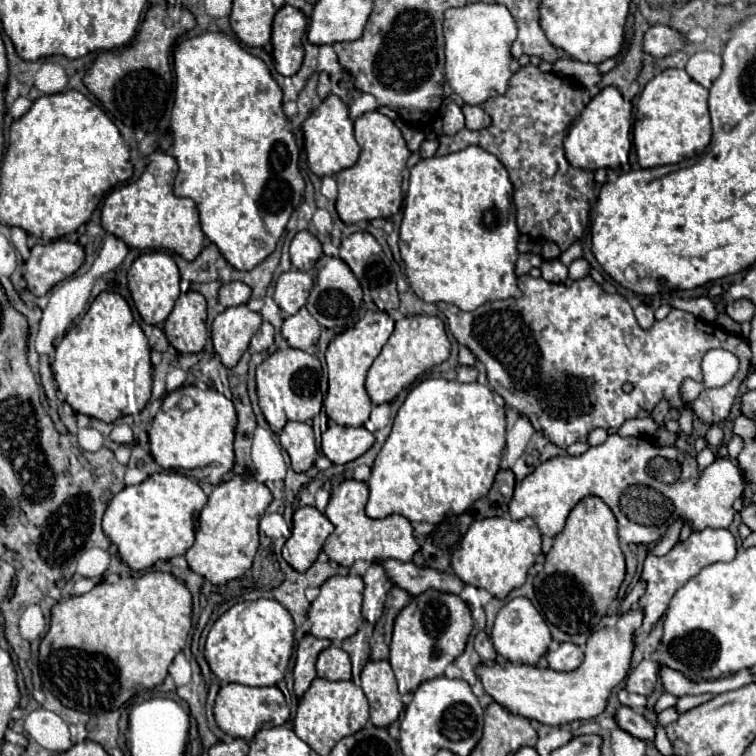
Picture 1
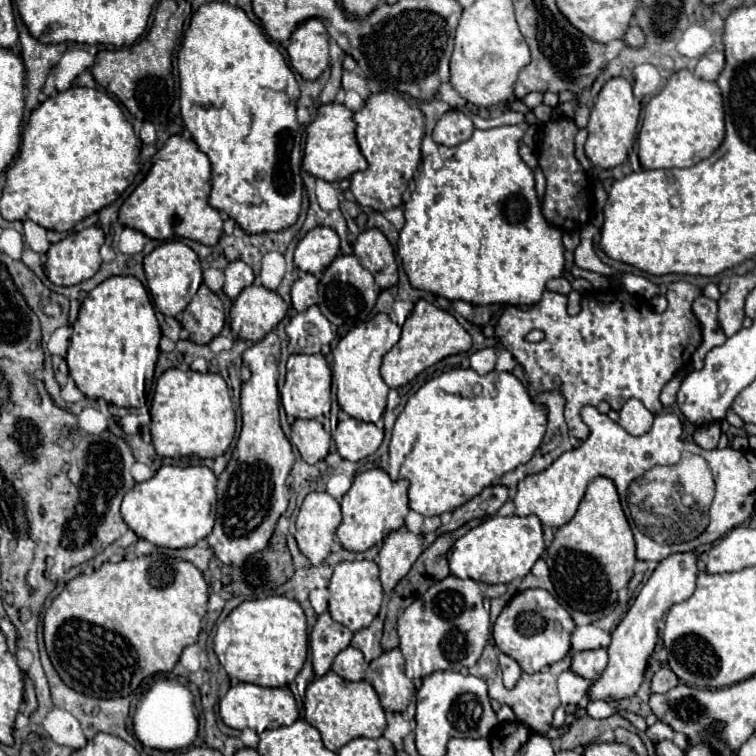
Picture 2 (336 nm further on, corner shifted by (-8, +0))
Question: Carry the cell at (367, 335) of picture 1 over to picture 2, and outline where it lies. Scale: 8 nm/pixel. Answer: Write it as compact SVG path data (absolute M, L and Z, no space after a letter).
M386 313L374 315L370 321L360 323L346 337L340 339L332 352L332 379L338 385L338 403L350 417L366 423L376 423L384 409L390 387L380 377L380 365L386 351L390 351L400 339L400 325L394 323Z

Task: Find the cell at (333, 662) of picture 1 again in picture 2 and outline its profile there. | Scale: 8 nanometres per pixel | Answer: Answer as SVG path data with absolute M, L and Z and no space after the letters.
M348 647L348 649L344 649L336 655L332 671L338 673L346 681L362 681L364 673L366 673L366 667L368 667L368 663L364 661L362 651L358 651L354 647Z

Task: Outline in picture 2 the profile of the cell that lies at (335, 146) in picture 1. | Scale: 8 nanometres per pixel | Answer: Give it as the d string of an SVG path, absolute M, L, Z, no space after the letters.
M328 103L318 107L316 119L306 129L306 145L304 145L304 161L302 167L324 181L342 181L348 179L356 171L364 171L368 167L358 143L356 143L356 123L352 119L352 111L342 103Z

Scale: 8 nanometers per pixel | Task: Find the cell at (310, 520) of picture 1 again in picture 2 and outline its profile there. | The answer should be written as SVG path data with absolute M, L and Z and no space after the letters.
M318 491L306 495L296 517L296 543L312 565L320 565L328 557L340 523L342 511L334 497Z

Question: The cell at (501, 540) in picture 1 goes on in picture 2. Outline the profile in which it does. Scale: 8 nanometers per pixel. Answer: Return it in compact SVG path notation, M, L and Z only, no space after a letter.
M494 515L486 521L482 521L478 527L470 529L464 537L460 537L450 555L450 573L460 579L474 579L482 583L510 583L514 579L522 579L530 573L532 565L540 559L544 553L546 543L542 535L542 523L536 519L536 515L520 517L500 517Z

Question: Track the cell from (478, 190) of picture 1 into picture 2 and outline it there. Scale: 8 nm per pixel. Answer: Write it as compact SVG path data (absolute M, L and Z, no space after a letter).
M518 123L518 125L504 125L504 127L496 127L496 129L486 129L486 131L480 131L476 129L474 135L456 145L456 147L444 147L440 145L440 157L444 161L442 169L436 169L430 165L430 161L422 161L422 169L418 173L418 179L416 179L416 187L410 195L410 200L403 205L403 212L405 217L404 229L400 231L400 239L397 244L397 255L401 260L402 267L406 269L408 273L408 279L412 283L414 289L424 289L424 291L430 291L438 297L446 297L450 301L456 301L456 299L462 299L462 301L468 301L472 305L494 305L494 303L510 303L510 305L534 305L540 301L542 293L544 293L544 287L546 287L546 281L552 279L552 277L560 277L562 275L562 269L564 269L564 245L562 245L562 235L560 235L560 229L556 227L550 227L538 207L538 197L536 197L536 189L534 189L534 173L532 169L520 159L518 155L518 147L520 147L520 141L526 133L526 125L524 123Z

